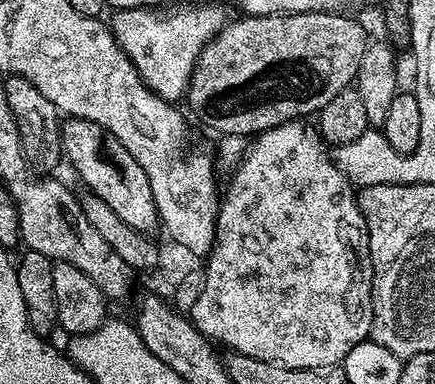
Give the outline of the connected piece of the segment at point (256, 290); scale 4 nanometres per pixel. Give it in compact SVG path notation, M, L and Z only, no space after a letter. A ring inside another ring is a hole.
M290 120L287 124L281 124L275 128L269 128L267 132L259 132L253 137L252 143L249 145L248 151L242 157L242 163L237 168L233 169L230 180L230 189L225 189L224 195L221 197L218 206L218 221L216 222L216 230L214 231L214 247L208 253L208 259L205 261L204 275L202 278L202 289L200 290L200 298L196 298L196 302L189 310L189 319L193 320L194 325L199 328L206 339L213 342L215 345L221 346L223 349L229 350L231 353L239 352L248 358L256 358L260 362L268 362L275 364L281 368L319 368L320 366L332 366L333 364L341 364L343 358L348 354L348 350L352 350L352 346L356 346L361 340L367 339L370 334L370 327L374 321L374 307L372 306L372 286L374 285L374 271L372 270L372 258L370 257L370 235L368 234L368 226L364 214L358 205L355 185L350 183L349 178L335 166L331 153L328 151L328 144L319 135L319 129L312 126L309 128L309 123L302 120Z

